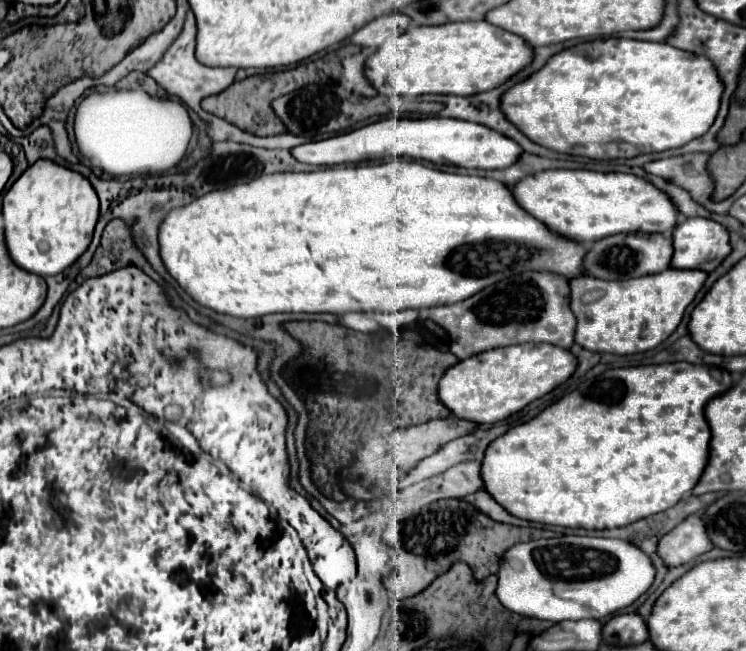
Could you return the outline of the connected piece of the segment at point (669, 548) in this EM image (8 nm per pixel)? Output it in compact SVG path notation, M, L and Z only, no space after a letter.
M704 510L688 516L680 526L676 526L658 542L658 556L666 568L688 564L712 548L710 540L706 538L706 528L700 522L702 512Z

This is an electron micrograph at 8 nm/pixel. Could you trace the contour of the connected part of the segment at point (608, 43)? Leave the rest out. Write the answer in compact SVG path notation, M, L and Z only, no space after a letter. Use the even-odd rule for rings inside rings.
M596 38L554 54L540 70L506 90L500 108L520 132L540 146L572 156L614 160L680 148L706 134L718 114L720 94L722 82L706 56L658 42Z

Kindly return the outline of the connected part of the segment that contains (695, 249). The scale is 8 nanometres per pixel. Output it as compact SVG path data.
M684 218L678 222L672 242L672 268L702 268L712 272L730 254L726 228L706 218Z

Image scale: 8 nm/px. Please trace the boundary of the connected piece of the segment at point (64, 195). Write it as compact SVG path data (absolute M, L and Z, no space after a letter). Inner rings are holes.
M38 160L4 194L2 216L12 262L46 278L64 272L92 242L98 220L98 196L82 174L50 160Z

